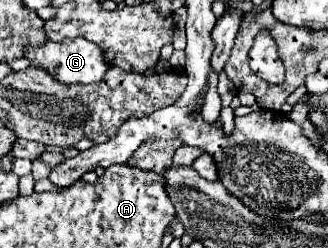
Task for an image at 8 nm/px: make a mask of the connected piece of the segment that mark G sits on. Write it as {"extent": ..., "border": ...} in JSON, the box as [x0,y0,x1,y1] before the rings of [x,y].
{"extent":[25,39,113,83],"border":[[[63,39],[61,43],[55,43],[55,41],[47,41],[45,45],[37,47],[37,49],[31,49],[27,47],[25,49],[25,57],[31,61],[33,67],[43,67],[47,69],[49,73],[55,75],[57,81],[61,83],[97,83],[105,77],[105,73],[113,67],[109,65],[109,61],[105,61],[105,53],[101,53],[99,45],[93,45],[89,43],[87,39]]]}

